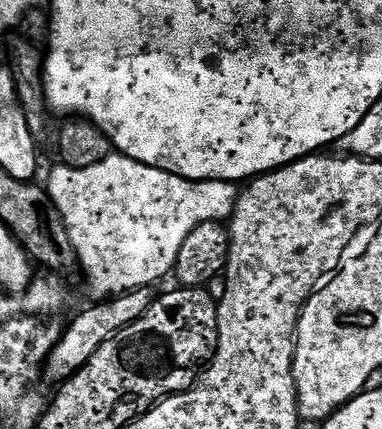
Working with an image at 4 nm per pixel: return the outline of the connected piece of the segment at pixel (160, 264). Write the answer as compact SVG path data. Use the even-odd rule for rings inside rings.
M117 151L92 167L73 169L71 165L55 165L50 173L48 192L64 219L64 227L68 227L78 265L86 272L90 289L98 299L117 299L134 289L157 286L161 277L169 278L180 247L184 247L184 239L188 239L200 223L229 222L240 196L239 186L233 181L189 181L180 175L136 163L136 159L128 159Z

